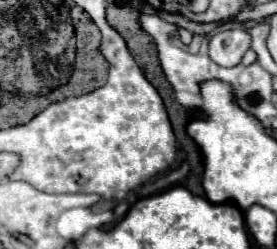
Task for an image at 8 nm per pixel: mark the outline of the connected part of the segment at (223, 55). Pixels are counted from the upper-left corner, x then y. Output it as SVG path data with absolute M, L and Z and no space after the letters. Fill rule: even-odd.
M223 30L209 40L209 56L219 66L237 66L251 46L251 34L247 30Z

